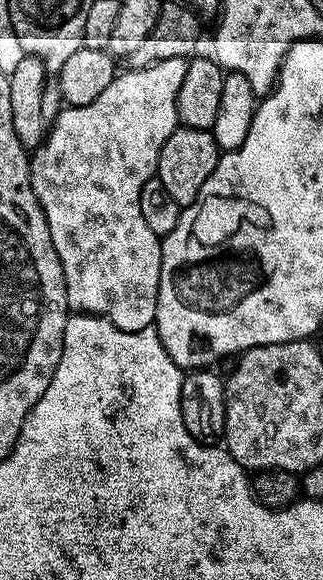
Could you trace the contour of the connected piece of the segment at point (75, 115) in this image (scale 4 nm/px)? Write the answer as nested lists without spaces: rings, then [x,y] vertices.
[[[176,57],[175,59],[163,59],[154,61],[153,64],[144,67],[133,67],[130,73],[118,72],[113,78],[111,87],[86,105],[74,105],[62,108],[58,115],[57,122],[52,122],[45,138],[45,144],[36,150],[31,157],[31,172],[29,181],[45,213],[45,218],[51,231],[51,239],[55,243],[55,251],[61,260],[65,286],[67,287],[67,299],[70,310],[81,315],[96,315],[104,317],[106,322],[119,326],[123,331],[132,333],[146,332],[157,320],[157,296],[159,295],[159,267],[161,266],[161,238],[147,227],[147,219],[143,219],[143,211],[139,207],[139,199],[143,195],[143,187],[155,176],[157,171],[157,160],[163,151],[163,143],[172,133],[178,129],[177,119],[177,92],[183,87],[183,75],[185,74],[186,58]]]

